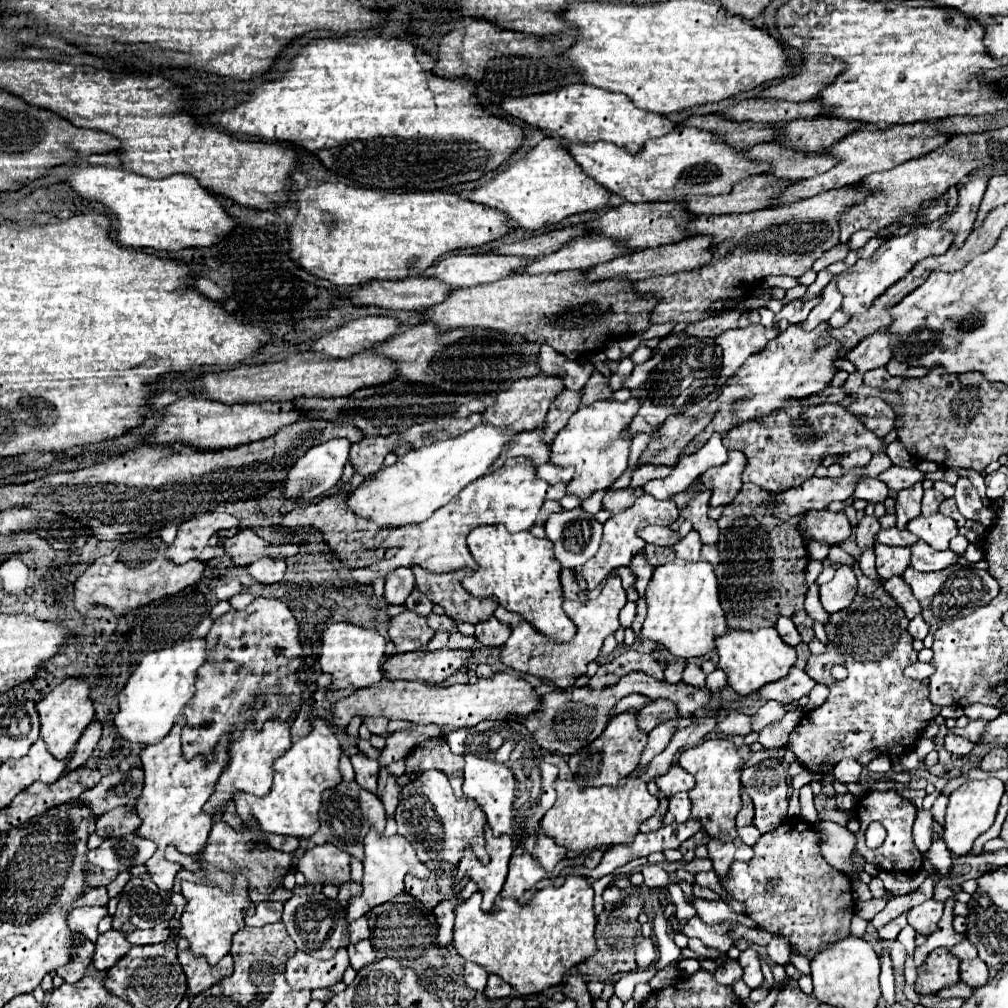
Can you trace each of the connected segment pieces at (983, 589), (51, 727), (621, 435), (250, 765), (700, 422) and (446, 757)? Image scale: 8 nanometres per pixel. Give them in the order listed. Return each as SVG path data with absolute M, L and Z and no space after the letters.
M954 564L940 572L918 572L914 568L906 568L904 580L912 588L914 596L920 600L924 620L928 624L938 624L938 626L950 622L962 610L966 612L976 610L998 596L998 582L986 570L976 568L976 566Z
M66 678L62 684L58 684L48 696L44 696L36 704L36 710L40 714L40 738L46 742L50 754L56 758L68 756L68 752L74 748L74 744L82 736L84 728L94 718L90 688L82 678Z
M628 398L626 402L618 400L598 400L590 406L582 406L568 420L568 424L558 432L550 450L550 462L556 466L572 466L574 478L568 484L568 494L576 494L582 500L588 498L594 490L610 488L614 480L622 476L628 468L628 454L632 436L628 434L630 420L640 408L640 398Z
M270 718L268 722L262 724L262 728L256 728L254 720L246 722L246 728L242 730L240 738L230 742L230 750L228 750L230 752L230 764L222 772L222 776L218 780L220 786L216 786L212 798L204 806L204 812L210 812L214 816L222 814L224 802L232 800L234 792L238 792L238 790L246 790L246 792L256 794L256 796L268 794L268 790L272 786L272 776L274 776L272 762L274 762L274 758L278 758L280 754L284 754L284 750L288 750L292 746L292 738L290 738L292 724L294 724L294 718L290 718L290 720Z
M668 416L668 420L658 430L660 438L650 442L648 450L640 456L640 462L674 464L678 460L678 452L710 424L710 418L712 416L704 418Z
M432 738L428 742L422 742L416 752L410 756L406 762L406 772L412 772L418 768L418 772L436 768L448 774L450 784L454 788L454 794L460 798L462 796L462 768L464 768L464 758L458 754L452 754L444 738Z

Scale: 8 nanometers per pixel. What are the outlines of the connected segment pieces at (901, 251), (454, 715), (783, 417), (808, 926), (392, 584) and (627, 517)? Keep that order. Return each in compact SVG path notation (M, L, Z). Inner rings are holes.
M924 224L924 226L916 226L914 230L906 232L904 236L896 234L892 238L888 238L870 258L866 260L858 260L854 266L850 266L850 270L846 270L846 274L838 274L838 290L844 296L842 302L842 310L850 316L860 314L864 310L870 308L870 304L882 296L892 284L896 284L900 278L904 278L912 266L928 256L938 256L944 254L950 244L954 242L954 232L940 228L938 224Z
M494 674L494 678L480 678L474 684L422 684L408 680L382 678L378 686L360 688L350 698L342 698L334 704L334 720L330 724L346 728L352 716L384 716L388 720L408 720L416 724L436 724L444 728L476 726L482 720L504 720L508 716L526 718L542 706L540 694L524 678L514 674Z
M790 398L784 402L778 414L766 414L762 418L748 420L726 432L722 438L724 446L730 450L740 450L746 454L744 482L752 482L772 494L780 494L788 488L800 486L806 478L814 476L814 470L822 464L824 456L848 454L852 450L868 446L874 454L880 450L882 440L866 430L854 414L850 414L842 404L806 404L806 398Z
M802 818L786 820L770 834L764 834L762 842L754 846L754 858L750 862L732 862L728 876L720 876L720 884L728 898L742 902L746 916L758 928L770 934L784 934L796 952L820 950L830 942L850 934L850 920L854 910L852 888L850 888L852 884L840 870L832 868L824 860L816 844L814 828Z
M398 568L392 570L386 578L386 586L384 586L384 596L388 600L388 604L404 604L408 594L414 588L414 574L410 568Z
M644 492L642 496L636 498L636 502L630 508L626 508L620 514L608 518L604 522L604 536L602 536L602 544L598 548L598 554L594 558L590 558L582 566L582 576L588 582L588 590L594 590L602 580L606 580L606 576L610 574L610 570L614 570L618 566L628 566L630 558L638 550L642 550L646 546L646 542L636 536L638 528L644 528L648 524L666 524L666 526L670 526L678 518L678 512L680 510L678 510L678 506L672 500L658 500L652 494Z

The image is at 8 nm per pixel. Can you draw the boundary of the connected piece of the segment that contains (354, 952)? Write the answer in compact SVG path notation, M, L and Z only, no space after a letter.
M362 940L362 942L356 942L354 946L348 946L348 954L350 954L350 964L354 970L360 970L362 966L376 960L376 952L370 940Z

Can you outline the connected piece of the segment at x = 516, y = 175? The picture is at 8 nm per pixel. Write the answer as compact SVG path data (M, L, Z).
M544 138L536 148L528 150L524 158L510 162L510 166L504 170L496 170L496 176L470 190L466 198L504 212L514 226L520 226L524 230L540 230L548 224L564 220L570 214L606 206L610 192L588 178L568 154L568 150L562 150L558 140Z

